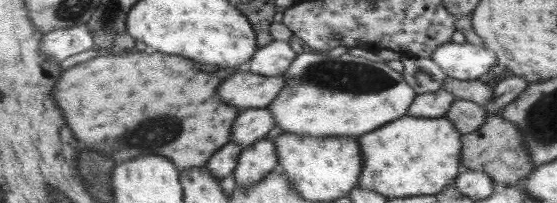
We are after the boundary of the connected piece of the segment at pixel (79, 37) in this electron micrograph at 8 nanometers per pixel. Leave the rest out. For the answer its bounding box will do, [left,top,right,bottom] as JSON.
[39,24,93,62]

